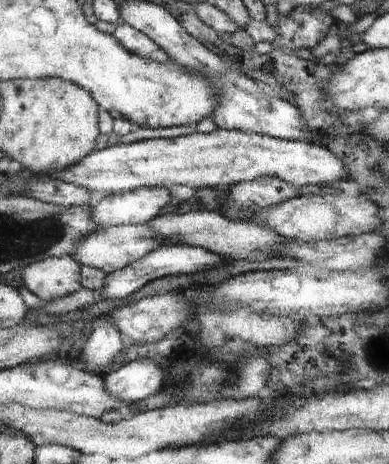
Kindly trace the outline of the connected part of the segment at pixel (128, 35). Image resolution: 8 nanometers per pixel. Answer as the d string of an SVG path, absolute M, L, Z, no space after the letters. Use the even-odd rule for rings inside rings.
M120 24L112 35L130 51L136 52L146 59L164 63L169 59L169 55L157 43L154 43L145 33L130 27L128 24Z

